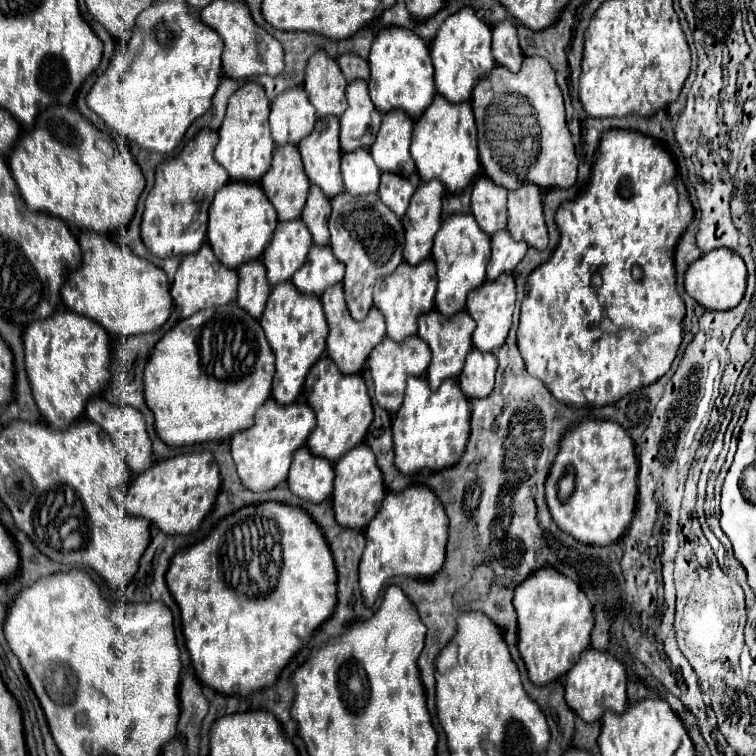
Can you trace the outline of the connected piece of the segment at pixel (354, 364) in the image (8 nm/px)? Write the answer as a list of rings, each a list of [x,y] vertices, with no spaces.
[[[337,284],[337,288],[329,288],[321,296],[321,302],[323,302],[327,324],[329,324],[327,354],[339,366],[339,370],[343,374],[357,374],[363,368],[369,352],[385,338],[385,318],[377,308],[371,308],[371,312],[367,314],[365,320],[361,320],[361,322],[353,320],[347,310],[347,304],[343,300],[343,288],[339,284]]]

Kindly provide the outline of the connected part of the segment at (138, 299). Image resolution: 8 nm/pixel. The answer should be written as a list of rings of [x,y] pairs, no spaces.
[[[83,232],[79,246],[83,264],[79,270],[69,272],[61,288],[62,300],[69,310],[99,322],[109,335],[119,339],[155,332],[167,322],[173,298],[169,294],[169,280],[161,268],[97,232]]]

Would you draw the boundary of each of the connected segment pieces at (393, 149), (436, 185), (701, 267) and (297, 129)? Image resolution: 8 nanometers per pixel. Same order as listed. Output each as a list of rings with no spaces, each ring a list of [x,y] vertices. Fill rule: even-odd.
[[[387,112],[371,146],[371,156],[381,172],[395,172],[417,184],[419,176],[409,152],[411,132],[413,120],[409,116],[403,116],[403,112]]]
[[[429,180],[417,186],[415,196],[405,212],[405,262],[415,266],[431,256],[431,246],[437,230],[441,228],[441,200],[445,188],[439,180]]]
[[[717,248],[717,250],[703,254],[699,260],[695,260],[689,266],[689,270],[685,274],[687,294],[691,298],[695,298],[701,306],[705,306],[707,310],[735,308],[745,294],[745,286],[747,286],[747,266],[743,262],[743,258],[735,252],[731,252],[729,248]]]
[[[291,88],[271,102],[271,136],[277,146],[299,144],[317,124],[317,112],[303,88]]]

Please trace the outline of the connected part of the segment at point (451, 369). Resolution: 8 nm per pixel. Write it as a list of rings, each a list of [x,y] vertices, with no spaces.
[[[431,310],[431,312],[427,312],[427,314],[423,314],[419,318],[419,332],[417,332],[417,336],[427,342],[427,346],[431,348],[431,354],[433,354],[431,364],[427,368],[427,382],[431,386],[431,390],[439,388],[439,384],[445,378],[457,378],[461,374],[463,364],[465,364],[465,356],[473,348],[473,344],[471,344],[473,330],[475,330],[475,320],[465,310],[457,312],[451,318],[443,316],[437,310]]]

